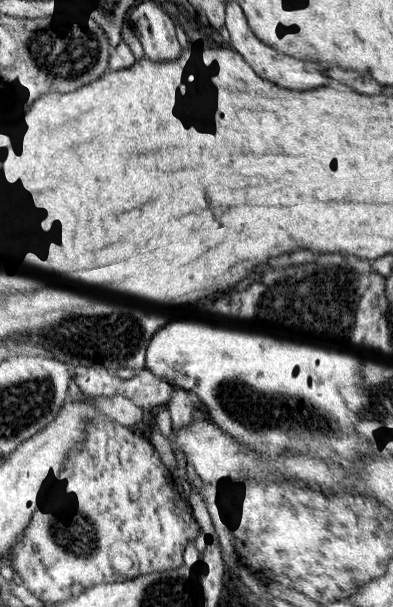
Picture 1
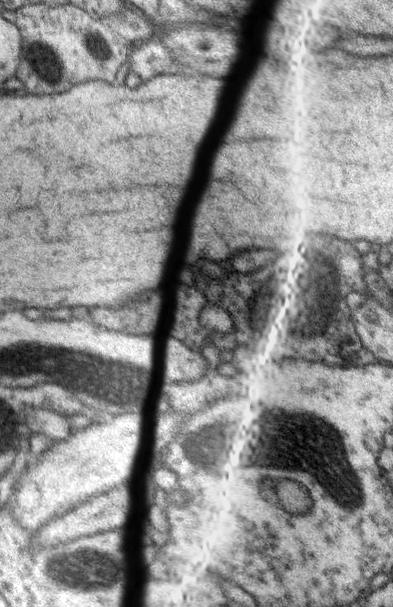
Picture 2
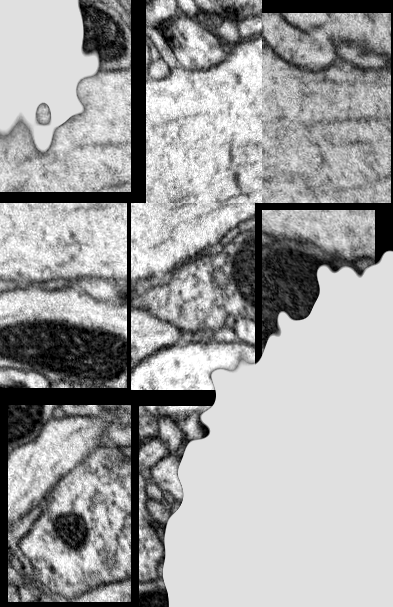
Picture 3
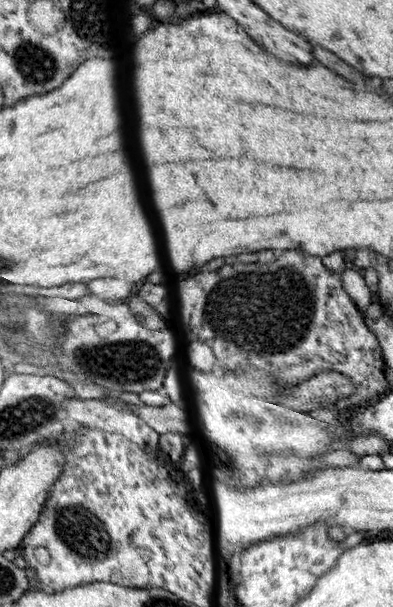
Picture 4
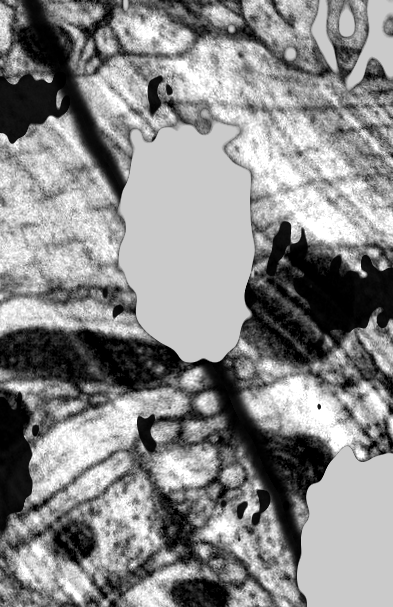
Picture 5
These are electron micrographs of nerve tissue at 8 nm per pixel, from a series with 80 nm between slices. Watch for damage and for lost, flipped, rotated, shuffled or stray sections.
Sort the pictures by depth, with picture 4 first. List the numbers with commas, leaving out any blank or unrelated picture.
4, 1, 3, 5, 2

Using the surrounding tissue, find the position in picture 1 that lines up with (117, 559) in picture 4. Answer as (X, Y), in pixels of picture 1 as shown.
(108, 555)

